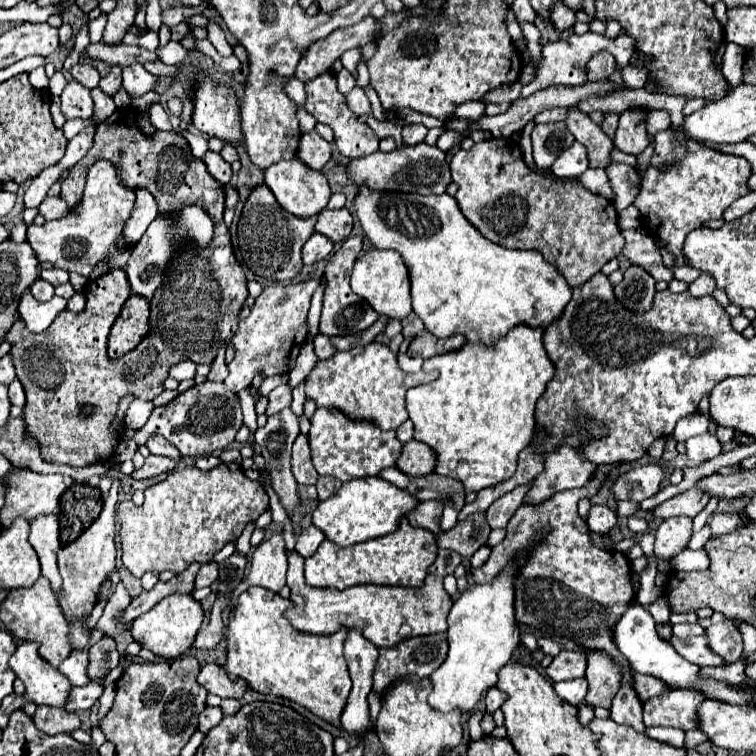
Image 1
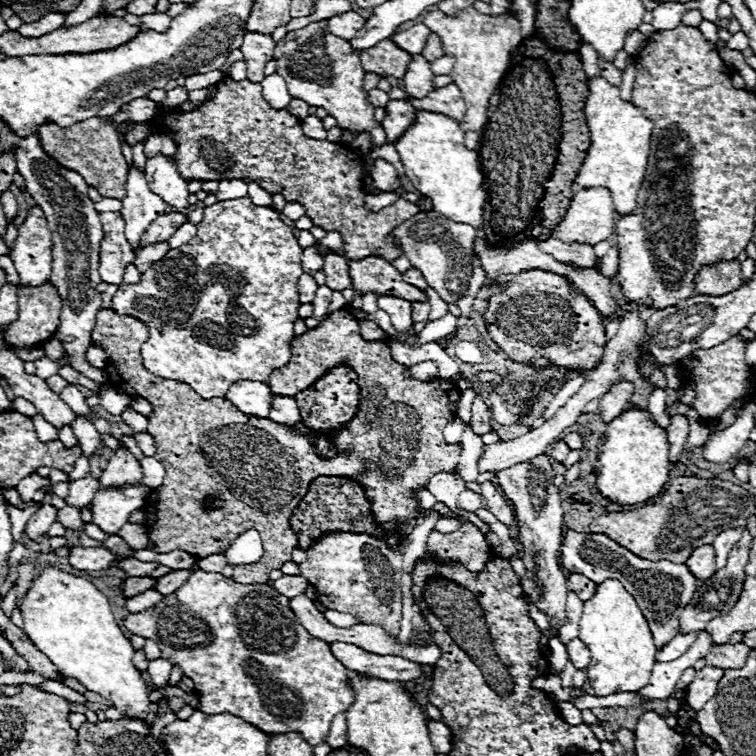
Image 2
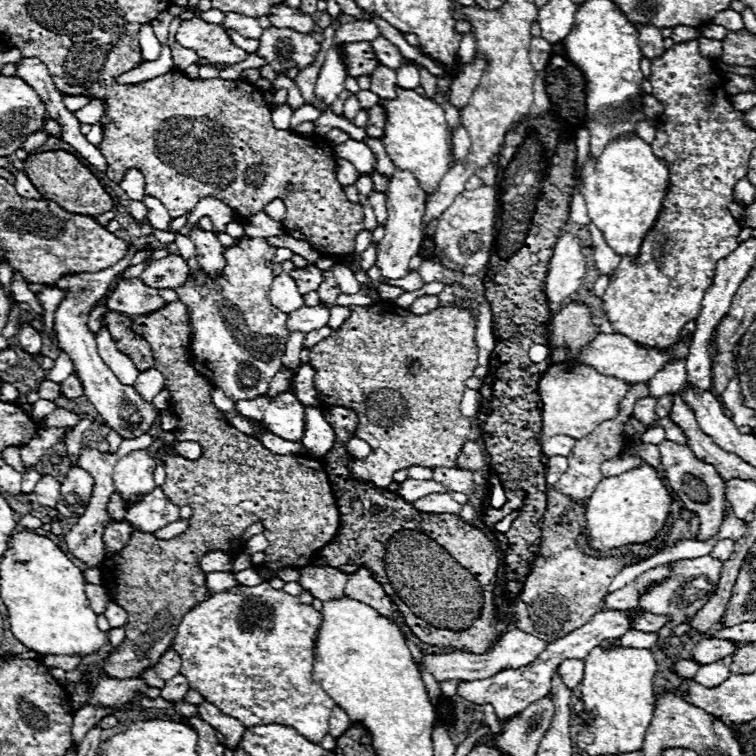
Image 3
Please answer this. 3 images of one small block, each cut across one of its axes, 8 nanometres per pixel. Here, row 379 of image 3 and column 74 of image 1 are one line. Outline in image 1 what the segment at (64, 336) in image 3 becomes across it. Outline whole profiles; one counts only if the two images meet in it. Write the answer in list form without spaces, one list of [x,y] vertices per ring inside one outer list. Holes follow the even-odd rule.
[[[70,80],[62,92],[62,114],[70,118],[90,118],[92,116],[92,98],[90,90],[84,88],[80,82]]]

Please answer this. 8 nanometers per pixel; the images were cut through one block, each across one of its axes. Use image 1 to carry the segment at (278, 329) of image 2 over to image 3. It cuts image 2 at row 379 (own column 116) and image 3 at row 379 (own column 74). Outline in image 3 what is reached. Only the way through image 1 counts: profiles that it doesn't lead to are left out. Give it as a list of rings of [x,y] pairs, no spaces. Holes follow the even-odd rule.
[[[244,234],[236,238],[234,246],[222,250],[226,266],[220,278],[210,280],[206,272],[200,270],[196,278],[190,276],[190,280],[186,280],[184,286],[176,288],[178,300],[190,312],[190,360],[194,368],[206,380],[210,380],[212,386],[222,388],[222,392],[232,402],[258,396],[260,390],[256,388],[256,382],[272,380],[274,374],[282,368],[282,358],[290,332],[286,332],[288,314],[278,312],[278,308],[274,308],[268,300],[268,292],[274,280],[274,264],[270,262],[274,254],[276,254],[276,246],[270,246],[266,238],[252,238]]]

